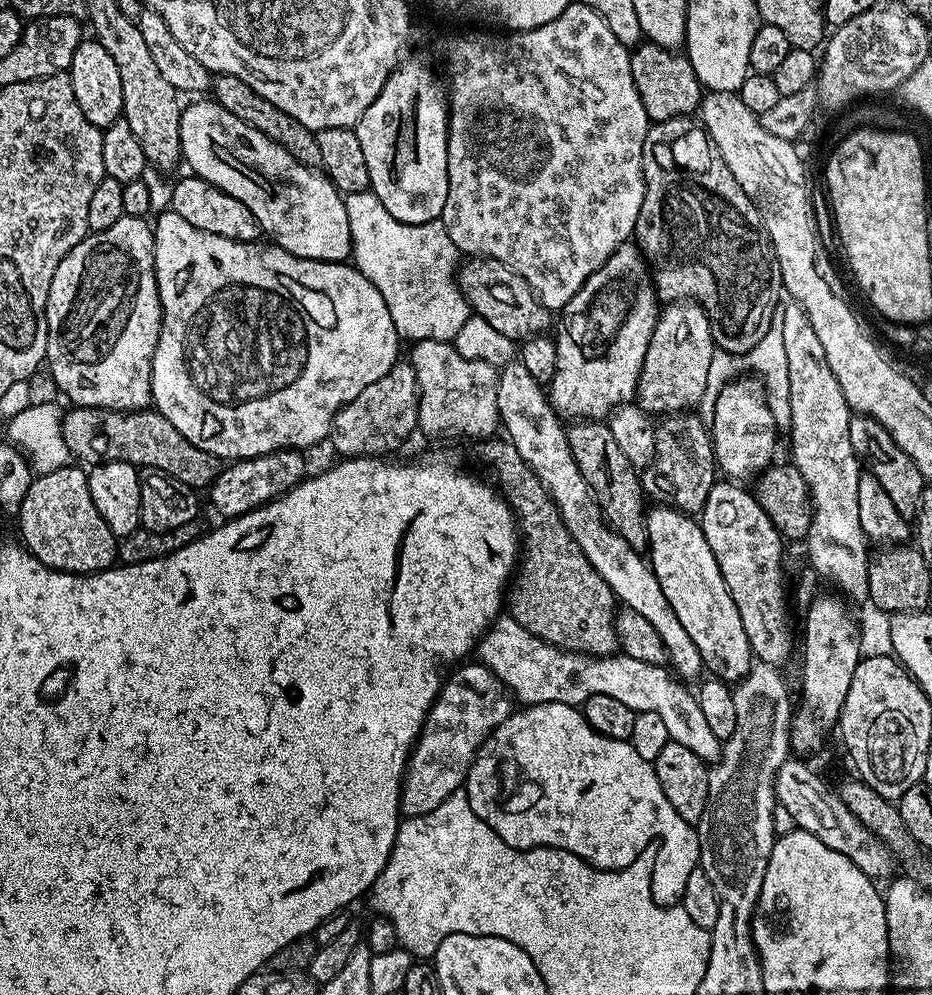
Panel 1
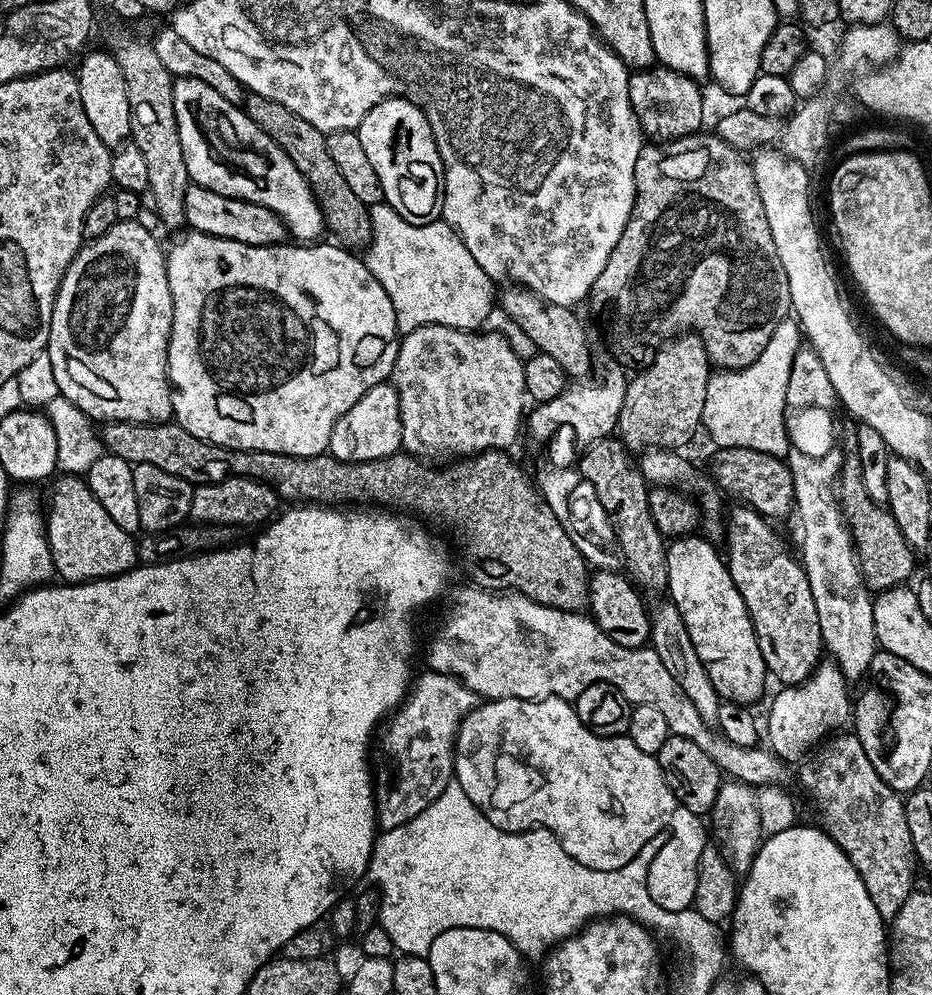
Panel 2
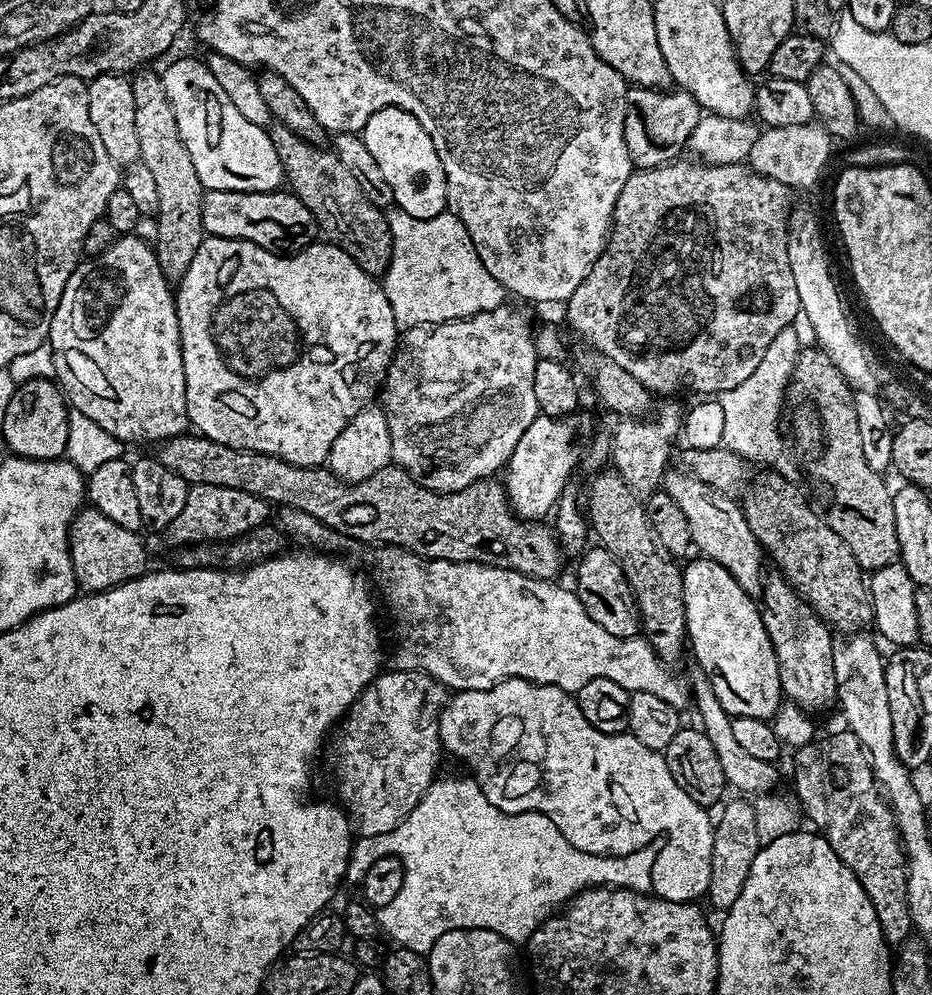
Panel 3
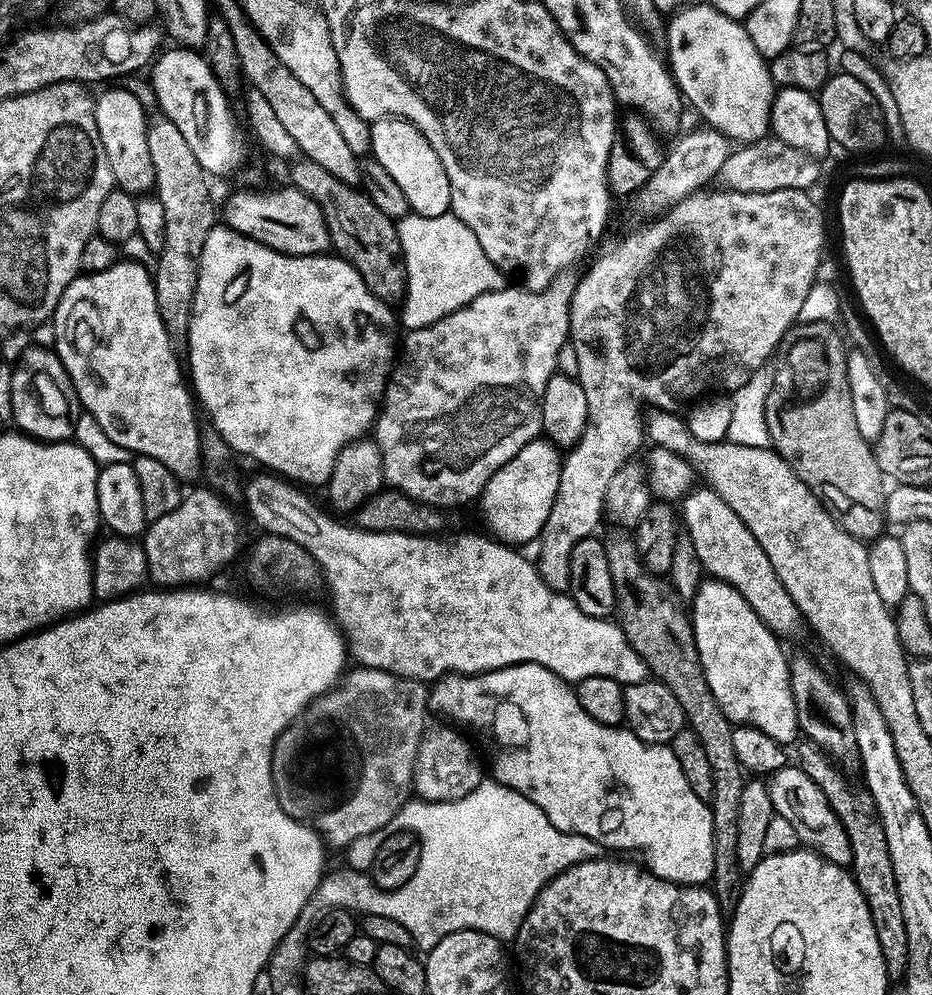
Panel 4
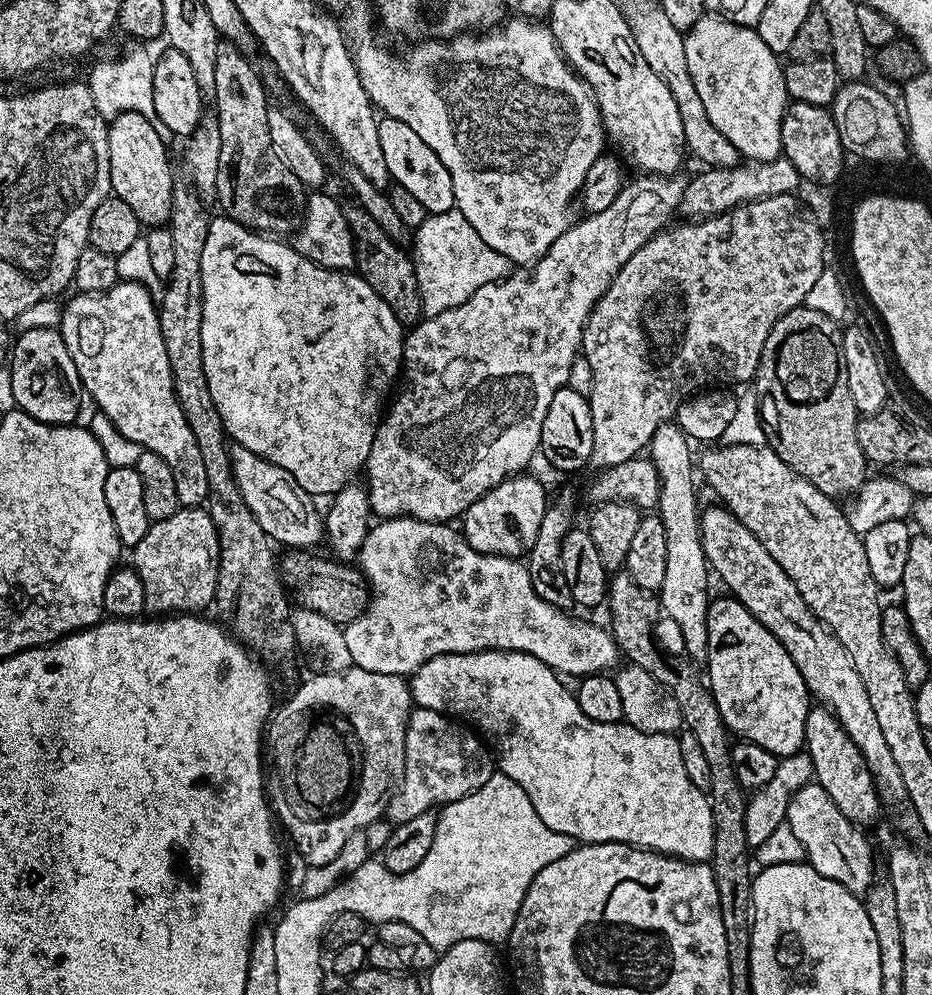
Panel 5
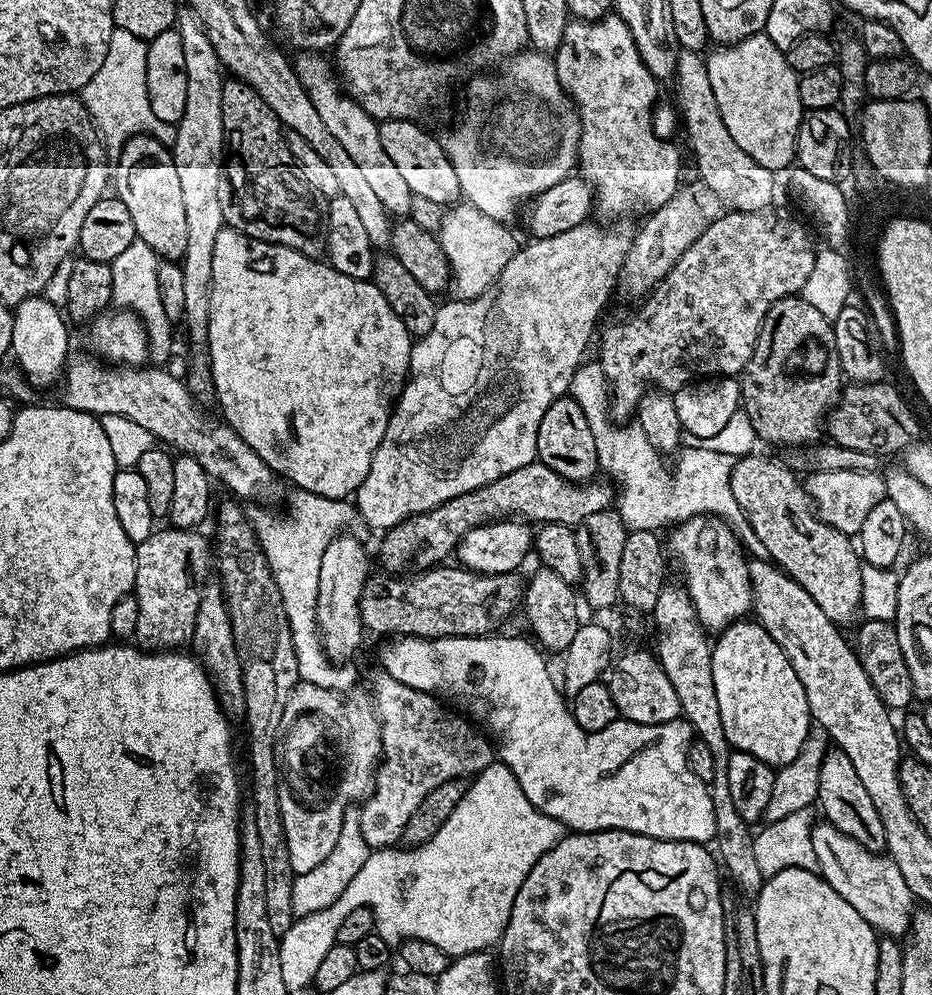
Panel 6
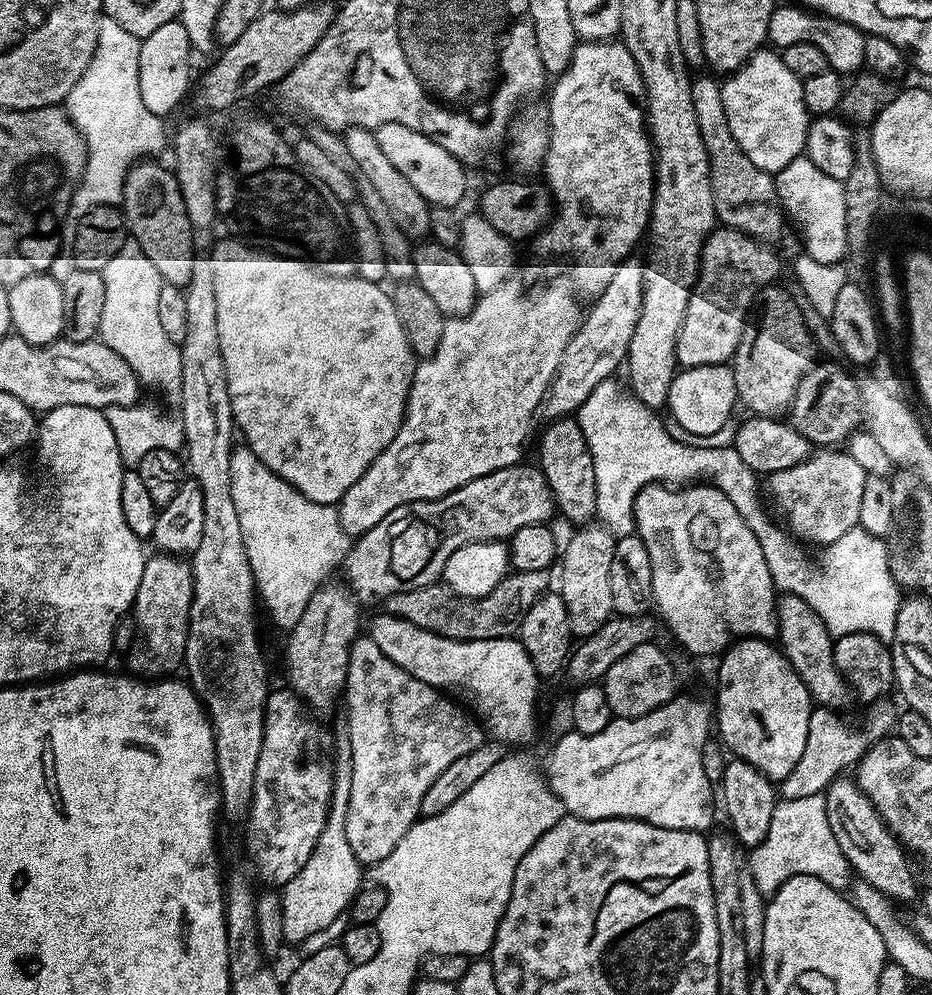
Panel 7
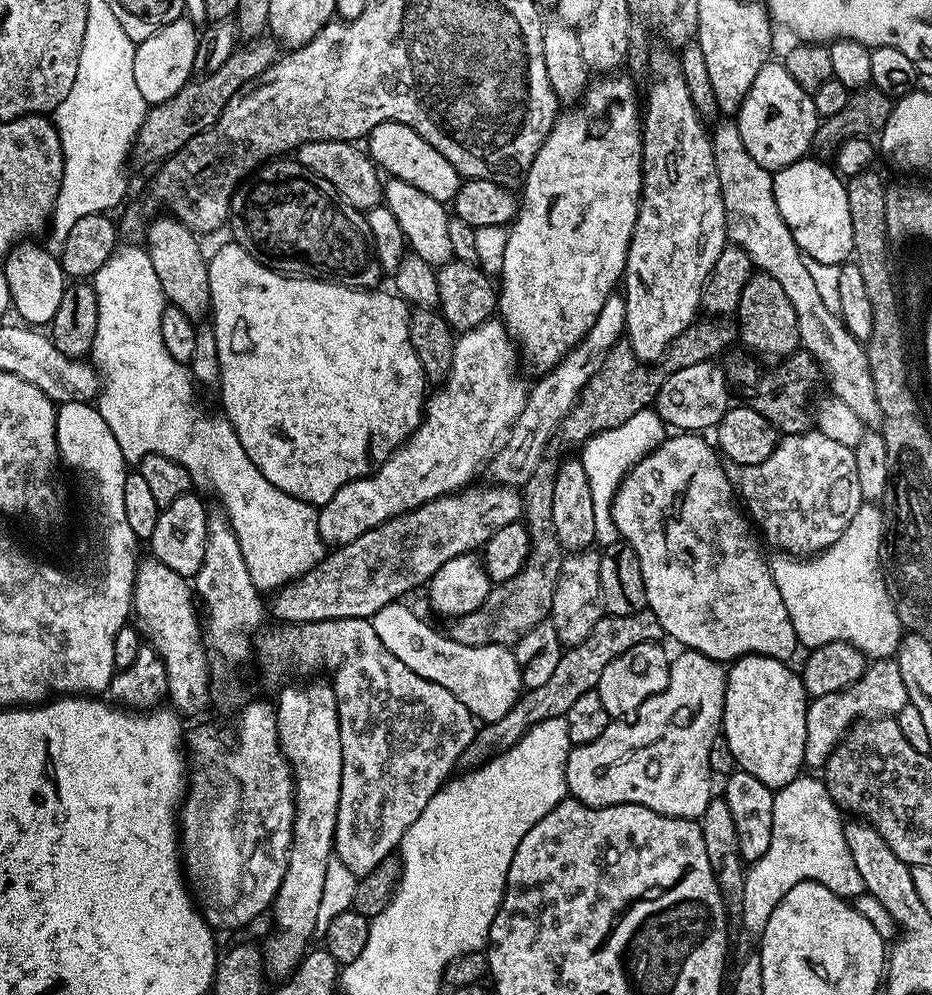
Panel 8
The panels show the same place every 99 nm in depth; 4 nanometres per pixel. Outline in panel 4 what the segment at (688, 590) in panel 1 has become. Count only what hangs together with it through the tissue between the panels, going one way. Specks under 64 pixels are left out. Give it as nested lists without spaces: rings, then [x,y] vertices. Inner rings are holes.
[[[711,578],[701,579],[696,593],[692,595],[690,619],[706,682],[710,682],[710,690],[718,706],[722,706],[726,718],[733,725],[745,724],[757,728],[762,730],[762,734],[770,734],[770,738],[774,738],[779,744],[791,745],[791,740],[795,736],[799,737],[801,730],[798,726],[798,714],[794,710],[794,694],[790,690],[790,660],[787,655],[784,657],[784,648],[780,645],[783,643],[776,633],[771,632],[760,621],[754,610],[750,610],[750,602],[746,602],[746,598],[742,598],[742,594],[734,590],[734,586]]]

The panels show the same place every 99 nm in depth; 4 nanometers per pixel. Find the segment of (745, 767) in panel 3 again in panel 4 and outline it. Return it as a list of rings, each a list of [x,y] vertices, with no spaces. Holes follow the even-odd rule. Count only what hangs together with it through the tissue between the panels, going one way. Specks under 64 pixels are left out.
[[[789,766],[772,773],[767,777],[768,793],[775,815],[786,818],[794,831],[798,833],[801,845],[812,849],[832,864],[851,865],[852,854],[848,836],[835,812],[827,804],[822,789],[807,777],[799,766]]]

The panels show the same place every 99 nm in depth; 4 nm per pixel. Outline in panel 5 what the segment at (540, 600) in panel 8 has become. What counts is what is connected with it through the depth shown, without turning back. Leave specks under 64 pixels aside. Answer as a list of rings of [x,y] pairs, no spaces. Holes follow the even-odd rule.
[[[288,550],[278,560],[280,581],[305,612],[317,612],[338,625],[346,625],[363,614],[368,607],[370,589],[355,567],[335,564],[324,556],[315,556],[312,550]]]

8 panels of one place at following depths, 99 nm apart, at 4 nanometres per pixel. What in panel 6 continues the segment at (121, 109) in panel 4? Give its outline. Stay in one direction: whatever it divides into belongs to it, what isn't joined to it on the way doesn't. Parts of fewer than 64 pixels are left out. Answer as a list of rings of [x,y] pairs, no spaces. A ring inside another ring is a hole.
[[[152,134],[131,136],[114,160],[114,195],[126,202],[137,240],[146,242],[160,260],[183,261],[186,254],[186,206],[172,153]]]

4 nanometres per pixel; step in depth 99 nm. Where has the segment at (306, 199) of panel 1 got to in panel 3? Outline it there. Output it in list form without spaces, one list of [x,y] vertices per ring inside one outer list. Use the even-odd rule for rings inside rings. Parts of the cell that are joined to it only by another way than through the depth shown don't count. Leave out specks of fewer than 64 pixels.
[[[176,60],[168,69],[163,69],[160,77],[166,90],[166,98],[170,98],[170,106],[174,110],[174,118],[178,122],[178,130],[182,134],[182,142],[186,142],[186,150],[190,150],[190,158],[194,158],[194,170],[198,170],[198,178],[205,189],[226,190],[227,192],[275,192],[285,183],[284,167],[278,158],[278,150],[274,150],[271,135],[265,129],[254,126],[238,114],[238,109],[226,98],[222,86],[210,74],[207,63],[200,60]]]

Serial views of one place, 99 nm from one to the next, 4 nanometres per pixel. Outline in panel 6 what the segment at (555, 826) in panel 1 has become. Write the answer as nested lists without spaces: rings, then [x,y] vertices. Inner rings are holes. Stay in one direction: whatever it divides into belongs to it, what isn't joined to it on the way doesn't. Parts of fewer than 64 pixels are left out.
[[[401,636],[393,639],[392,645],[385,650],[382,658],[383,671],[390,674],[390,678],[398,678],[402,686],[410,686],[419,692],[428,692],[431,696],[447,702],[453,709],[467,714],[473,721],[485,720],[491,739],[498,749],[499,759],[518,778],[518,786],[522,786],[522,794],[530,798],[530,802],[542,814],[559,820],[565,829],[574,832],[605,832],[606,830],[622,830],[634,834],[646,834],[650,838],[662,838],[663,840],[685,840],[695,844],[707,845],[716,835],[714,807],[711,801],[709,785],[698,779],[688,765],[688,748],[692,745],[694,733],[692,725],[687,720],[671,720],[661,724],[635,724],[629,720],[618,718],[606,730],[587,732],[574,722],[569,701],[561,689],[554,683],[552,685],[552,672],[548,669],[545,653],[531,639],[523,640],[520,636],[447,636],[446,638],[434,638],[427,640],[421,636]]]

